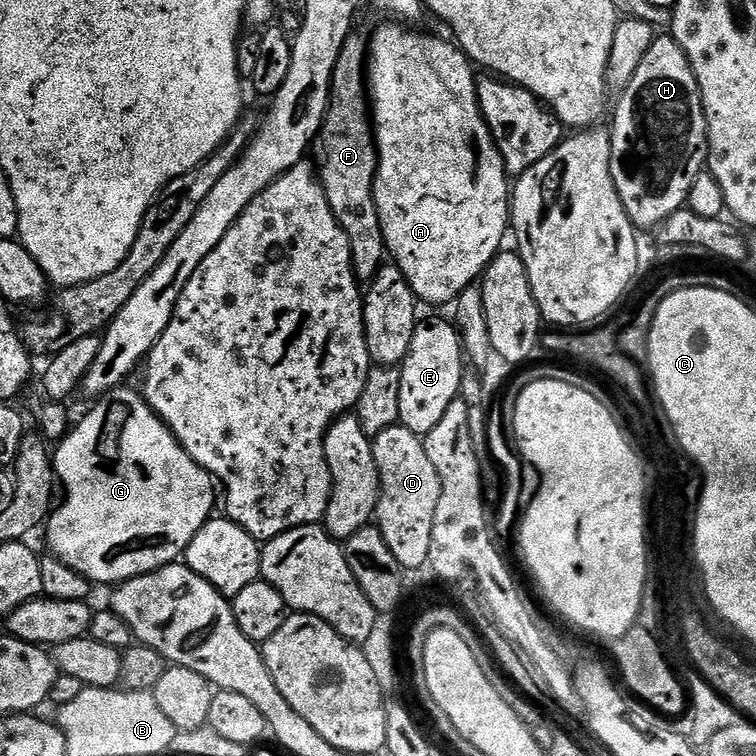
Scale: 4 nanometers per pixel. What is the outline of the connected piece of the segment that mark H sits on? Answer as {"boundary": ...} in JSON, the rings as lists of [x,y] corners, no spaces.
{"boundary":[[[657,35],[653,39],[650,50],[646,50],[646,58],[642,58],[642,66],[638,66],[634,78],[615,103],[616,113],[610,123],[610,174],[614,178],[618,198],[622,198],[622,206],[637,229],[659,229],[670,214],[687,205],[690,186],[694,186],[708,162],[708,123],[700,87],[686,54],[671,35]]]}

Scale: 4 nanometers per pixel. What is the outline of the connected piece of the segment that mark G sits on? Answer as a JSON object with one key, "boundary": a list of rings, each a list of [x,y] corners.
{"boundary":[[[121,386],[109,392],[108,395],[99,397],[96,404],[80,420],[80,425],[73,427],[63,440],[59,441],[54,452],[54,463],[56,466],[56,479],[62,489],[62,499],[55,505],[54,511],[46,521],[48,528],[48,548],[55,559],[62,561],[70,570],[85,576],[93,585],[109,584],[115,586],[123,584],[125,580],[132,580],[135,576],[144,576],[159,568],[165,568],[168,564],[177,563],[183,557],[184,551],[190,546],[194,534],[202,530],[207,520],[213,519],[212,507],[217,507],[218,492],[214,487],[213,477],[186,454],[183,446],[177,442],[176,435],[164,425],[164,421],[157,416],[156,412],[143,398],[139,391],[136,392],[129,386]]]}

